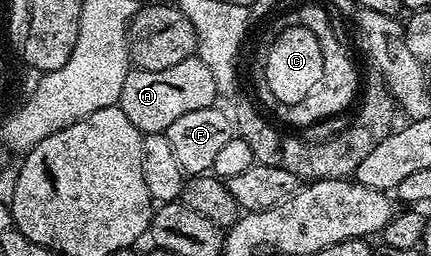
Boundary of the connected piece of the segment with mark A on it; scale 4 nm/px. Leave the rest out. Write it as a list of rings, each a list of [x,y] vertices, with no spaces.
[[[198,57],[180,61],[169,69],[141,71],[131,69],[125,77],[121,88],[118,106],[133,121],[133,125],[144,135],[152,135],[158,131],[166,133],[169,125],[177,121],[177,117],[185,117],[185,113],[193,113],[193,109],[205,109],[212,106],[220,98],[217,84],[213,81],[210,66]]]

